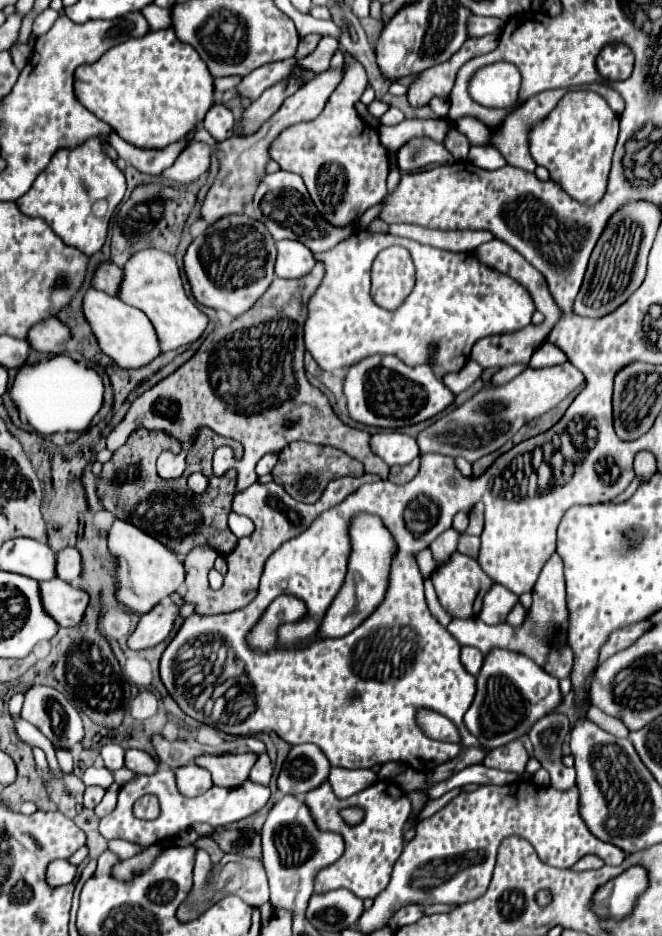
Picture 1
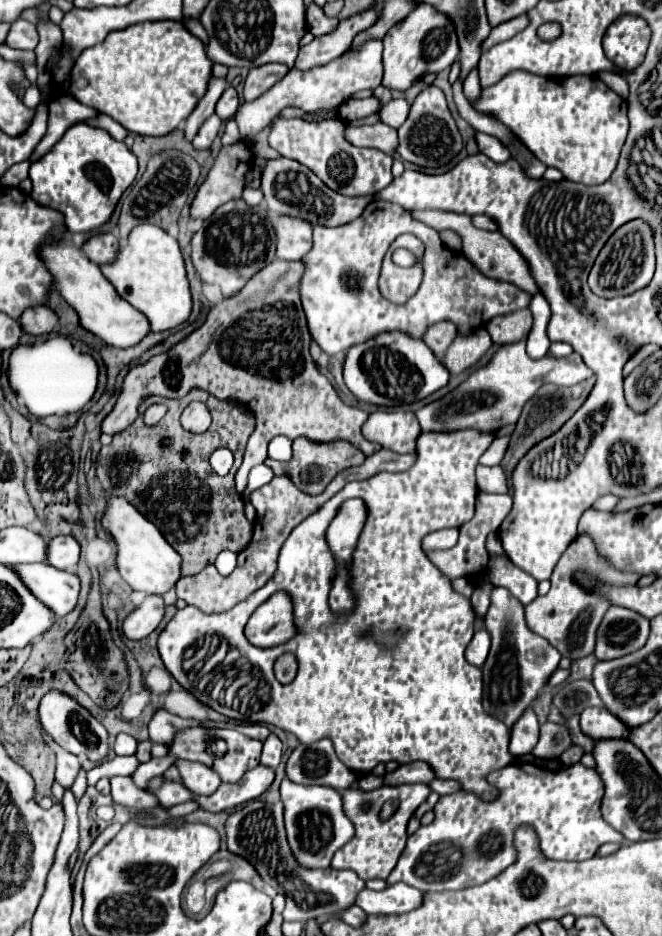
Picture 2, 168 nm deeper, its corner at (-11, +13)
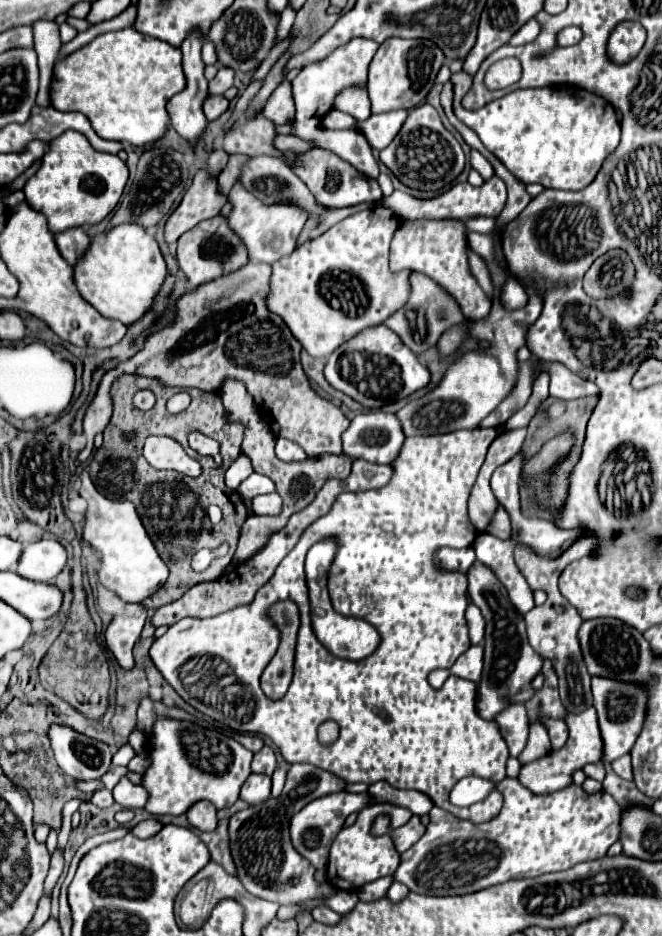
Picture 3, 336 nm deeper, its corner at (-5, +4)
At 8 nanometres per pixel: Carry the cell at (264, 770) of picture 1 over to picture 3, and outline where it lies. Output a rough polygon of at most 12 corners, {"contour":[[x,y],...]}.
{"contour":[[269,745],[255,753],[251,761],[253,773],[273,775],[277,765]]}

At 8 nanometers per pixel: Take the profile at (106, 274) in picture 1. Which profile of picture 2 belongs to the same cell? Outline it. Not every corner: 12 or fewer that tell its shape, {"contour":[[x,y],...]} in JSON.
{"contour":[[99,234],[83,244],[97,266],[115,262],[119,242],[113,234]]}

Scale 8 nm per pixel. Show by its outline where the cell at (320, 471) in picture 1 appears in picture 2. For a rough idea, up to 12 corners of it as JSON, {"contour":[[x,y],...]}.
{"contour":[[293,440],[293,458],[275,462],[299,490],[315,496],[337,472],[367,456],[347,440]]}

